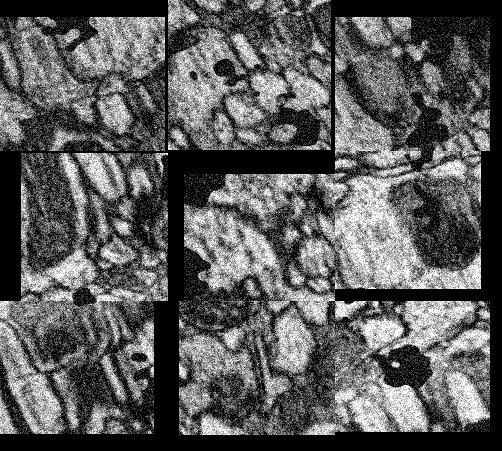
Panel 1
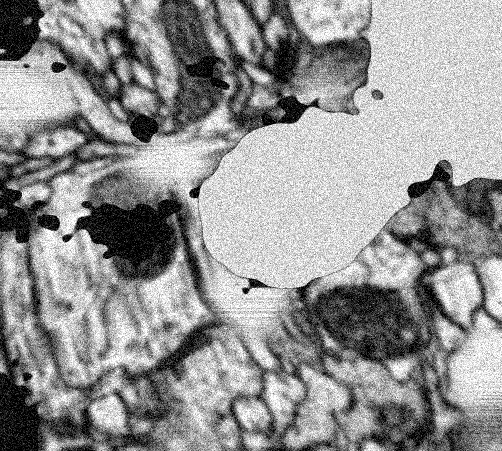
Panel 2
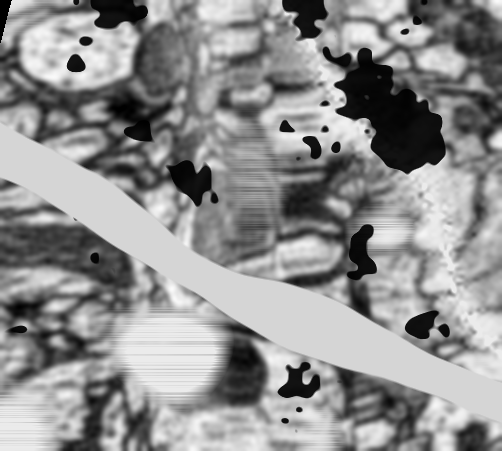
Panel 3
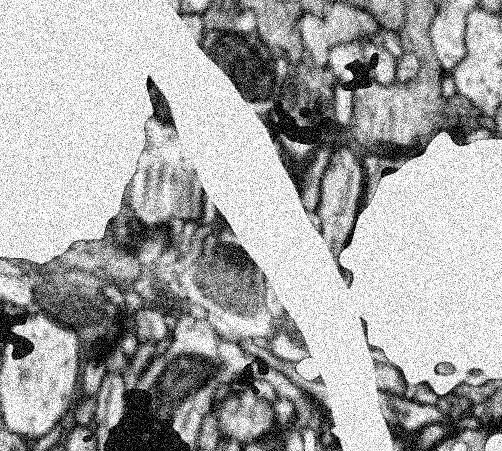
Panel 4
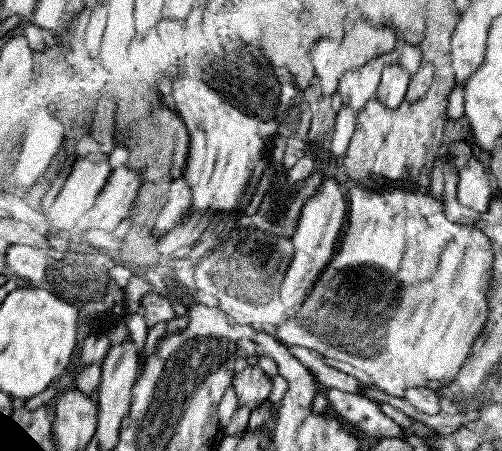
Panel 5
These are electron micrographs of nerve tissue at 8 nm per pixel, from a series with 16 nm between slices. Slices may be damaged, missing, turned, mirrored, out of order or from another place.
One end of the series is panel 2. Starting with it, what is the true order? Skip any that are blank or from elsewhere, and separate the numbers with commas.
2, 5, 3, 1, 4

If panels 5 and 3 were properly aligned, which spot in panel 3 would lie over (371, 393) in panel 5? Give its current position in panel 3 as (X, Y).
(138, 425)

